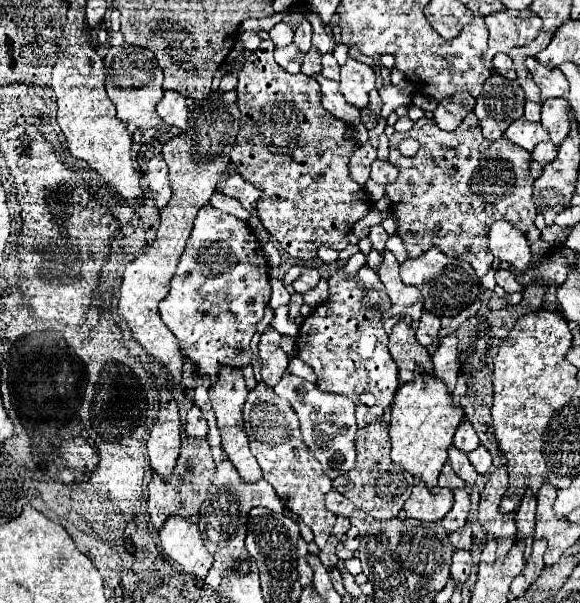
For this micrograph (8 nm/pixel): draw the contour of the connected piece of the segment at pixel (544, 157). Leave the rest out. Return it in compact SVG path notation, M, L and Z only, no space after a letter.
M548 140L548 142L540 142L540 144L534 148L532 158L534 158L536 162L540 162L542 166L546 166L548 162L552 162L552 160L556 158L556 154L558 154L558 148Z

